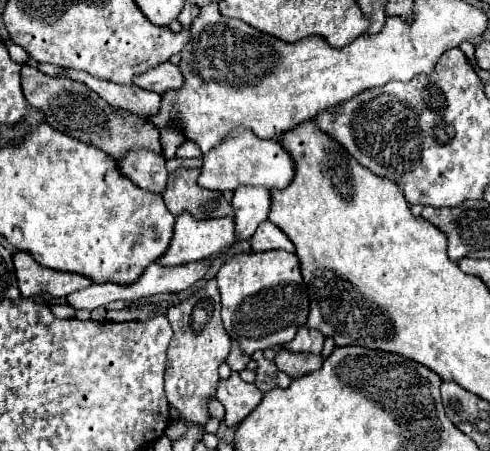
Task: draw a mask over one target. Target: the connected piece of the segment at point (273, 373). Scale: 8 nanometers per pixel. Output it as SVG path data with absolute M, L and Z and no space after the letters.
M260 351L258 353L254 353L252 355L252 359L256 361L256 387L262 391L262 393L268 393L270 389L274 389L274 387L288 387L290 383L292 383L292 379L286 375L286 373L282 373L276 365L274 365L274 361L268 361Z

